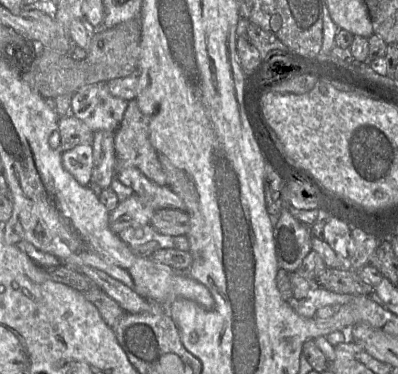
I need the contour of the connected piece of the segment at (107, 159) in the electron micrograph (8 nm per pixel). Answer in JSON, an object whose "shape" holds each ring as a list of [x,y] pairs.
{"shape":[[[97,130],[94,132],[93,168],[91,184],[100,189],[109,188],[116,176],[116,153],[114,146],[114,132]]]}

